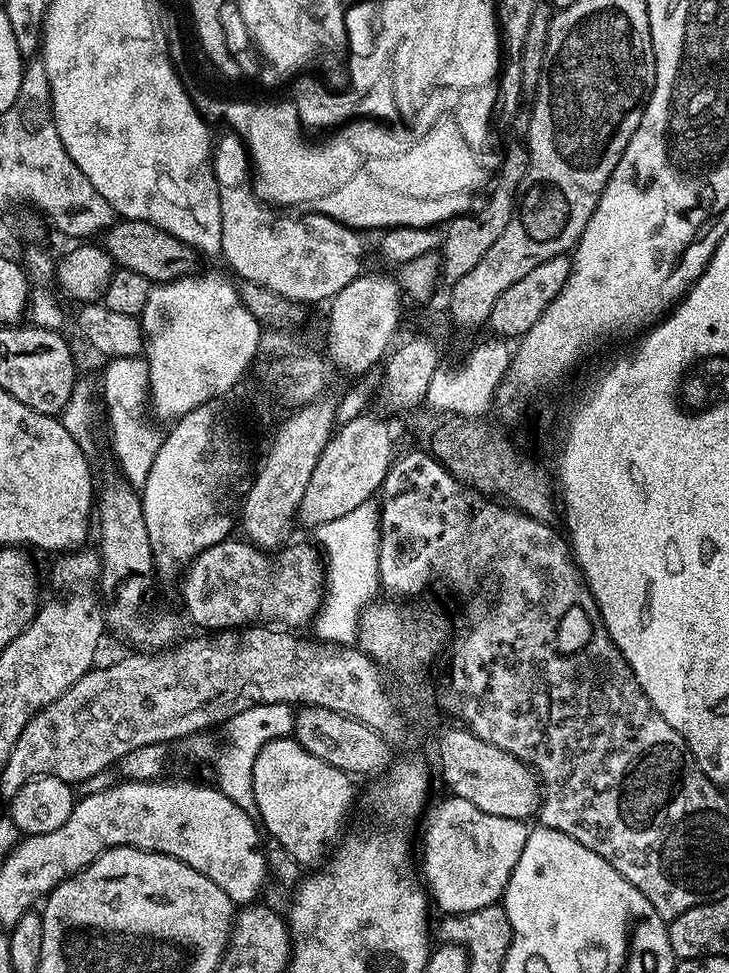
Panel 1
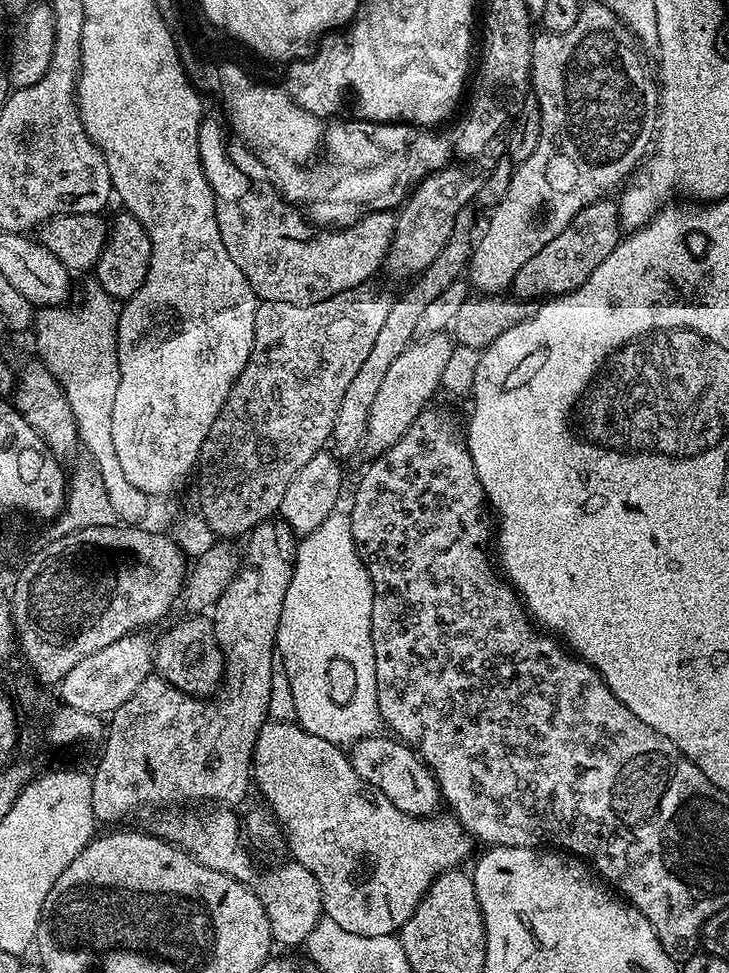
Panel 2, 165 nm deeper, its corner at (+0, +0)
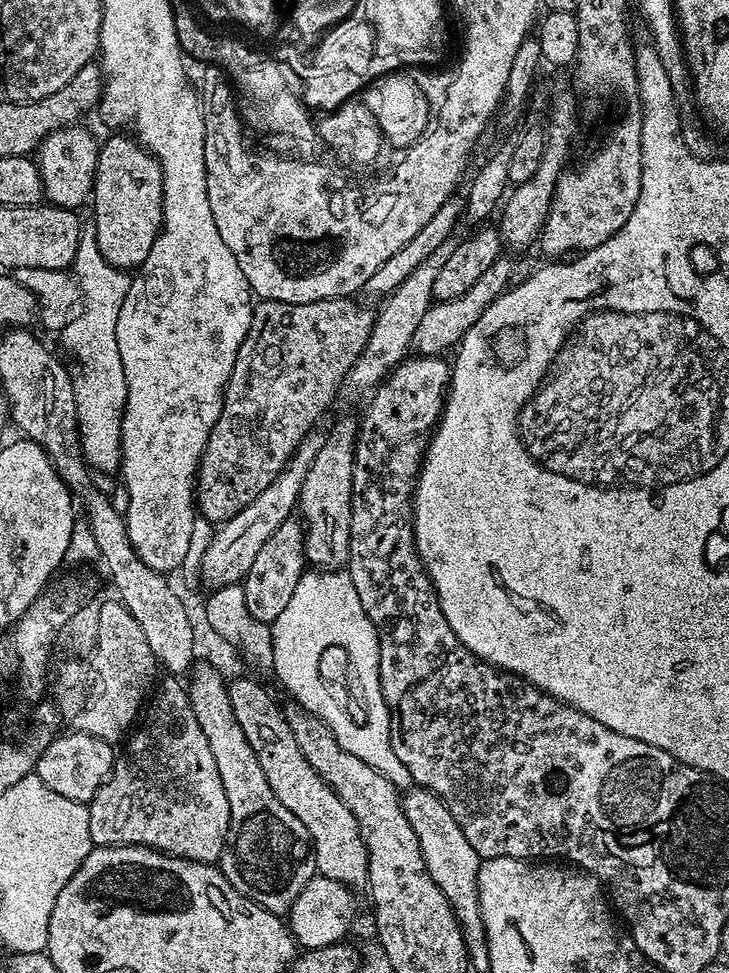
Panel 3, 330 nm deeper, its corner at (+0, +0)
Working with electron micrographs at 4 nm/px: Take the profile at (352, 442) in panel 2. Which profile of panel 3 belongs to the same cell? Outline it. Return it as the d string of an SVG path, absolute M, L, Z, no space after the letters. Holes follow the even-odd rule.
M355 415L344 416L329 432L325 431L322 450L318 450L314 462L310 462L306 482L302 482L298 512L304 525L304 559L320 570L340 570L348 563L357 427Z

